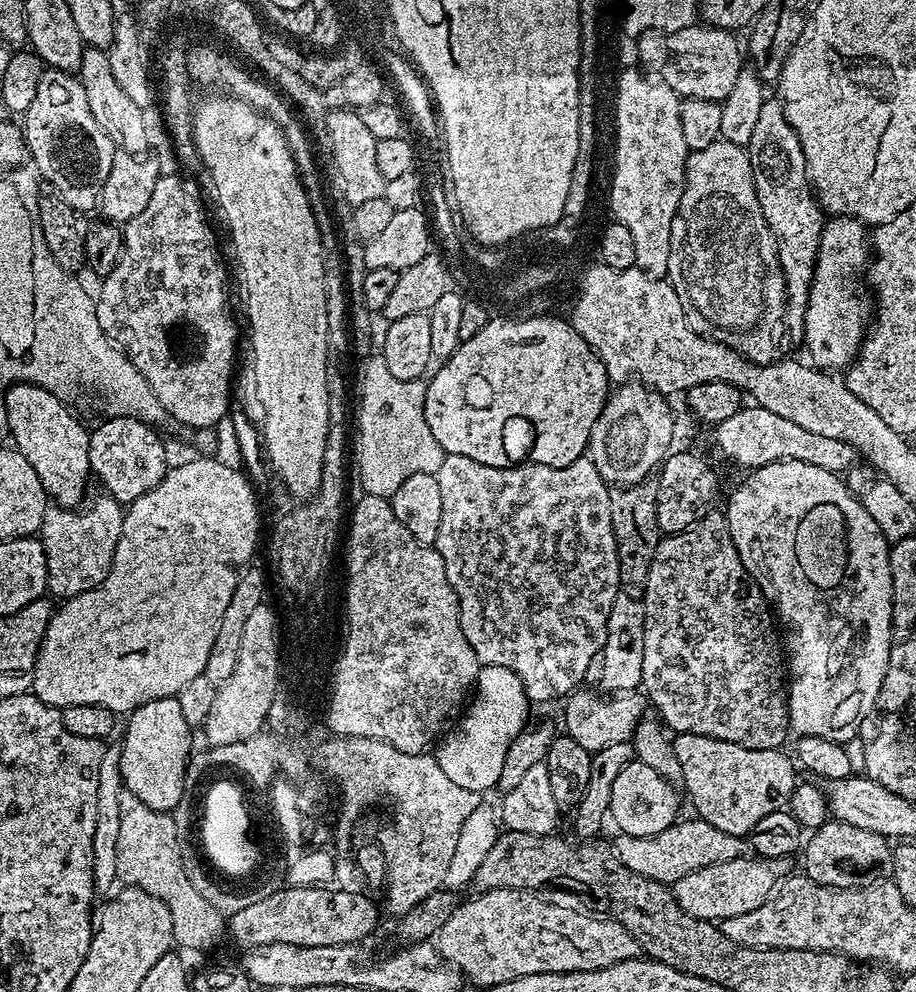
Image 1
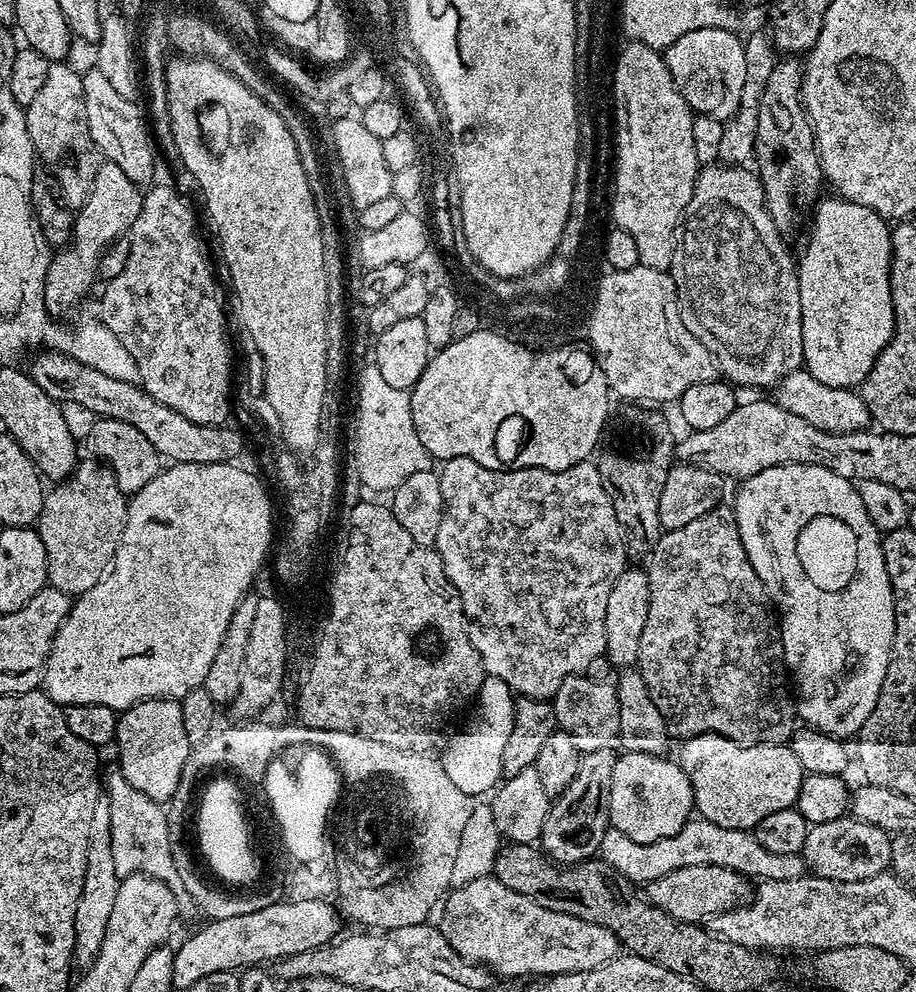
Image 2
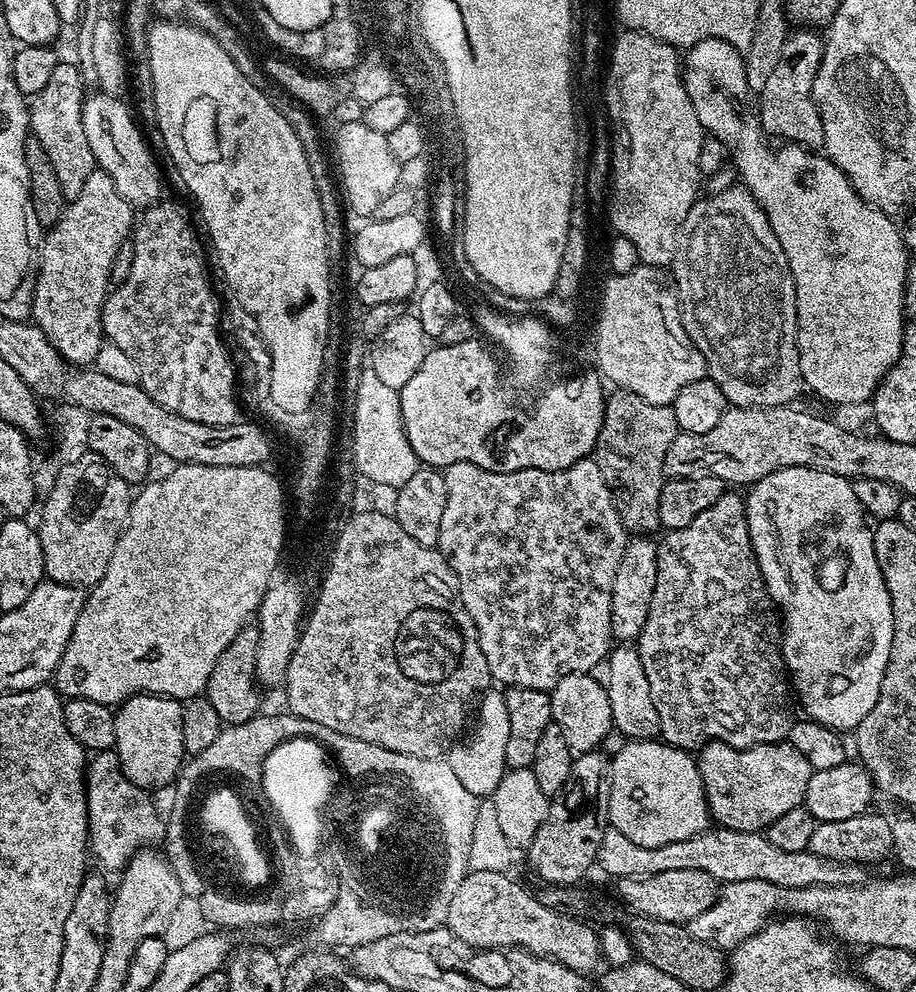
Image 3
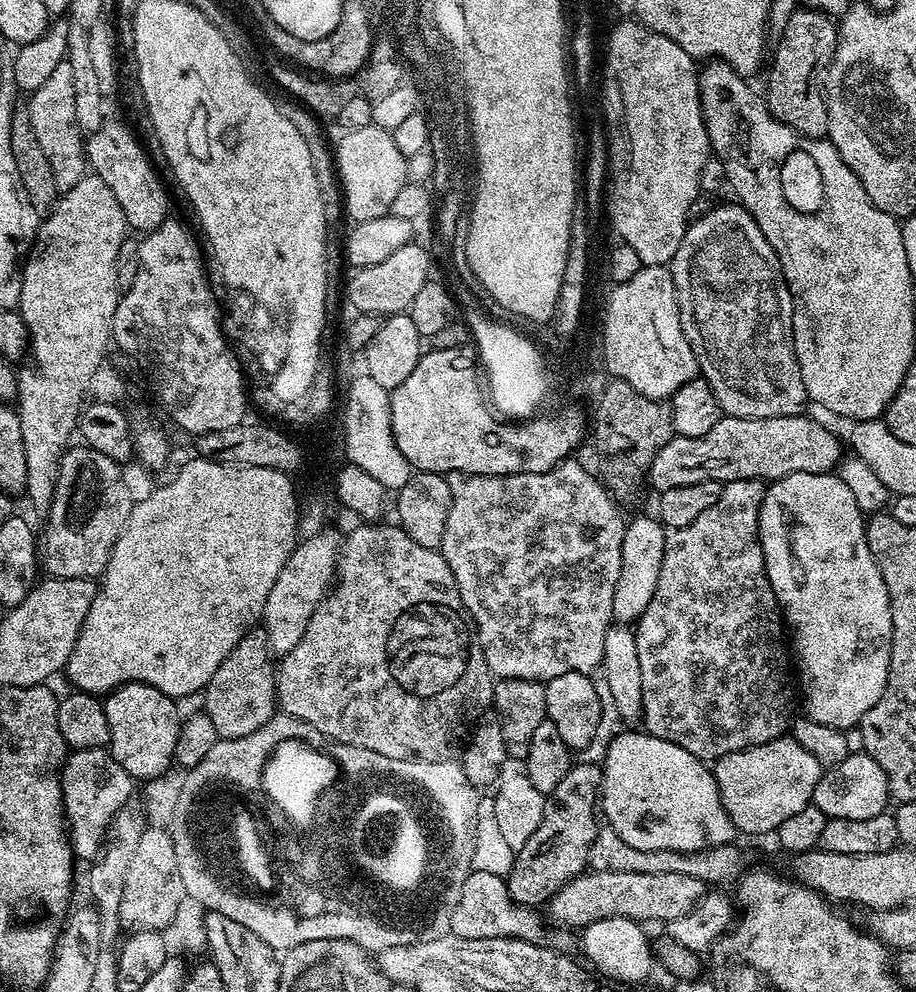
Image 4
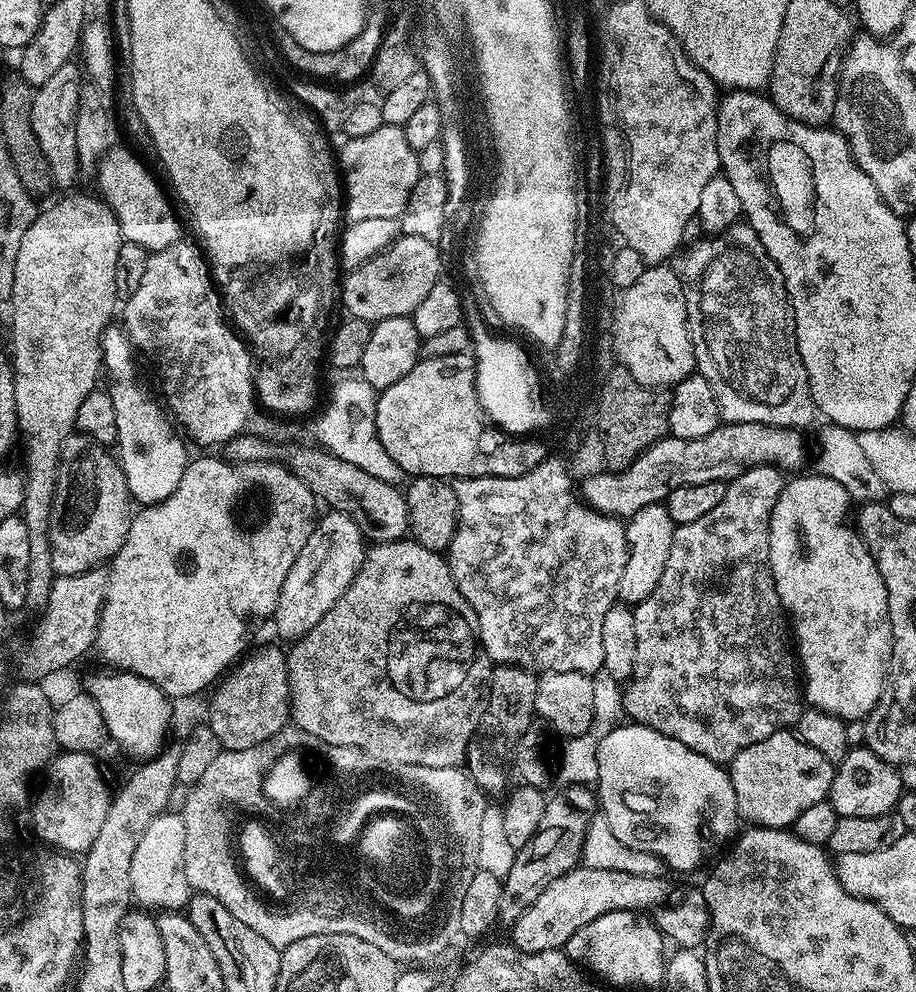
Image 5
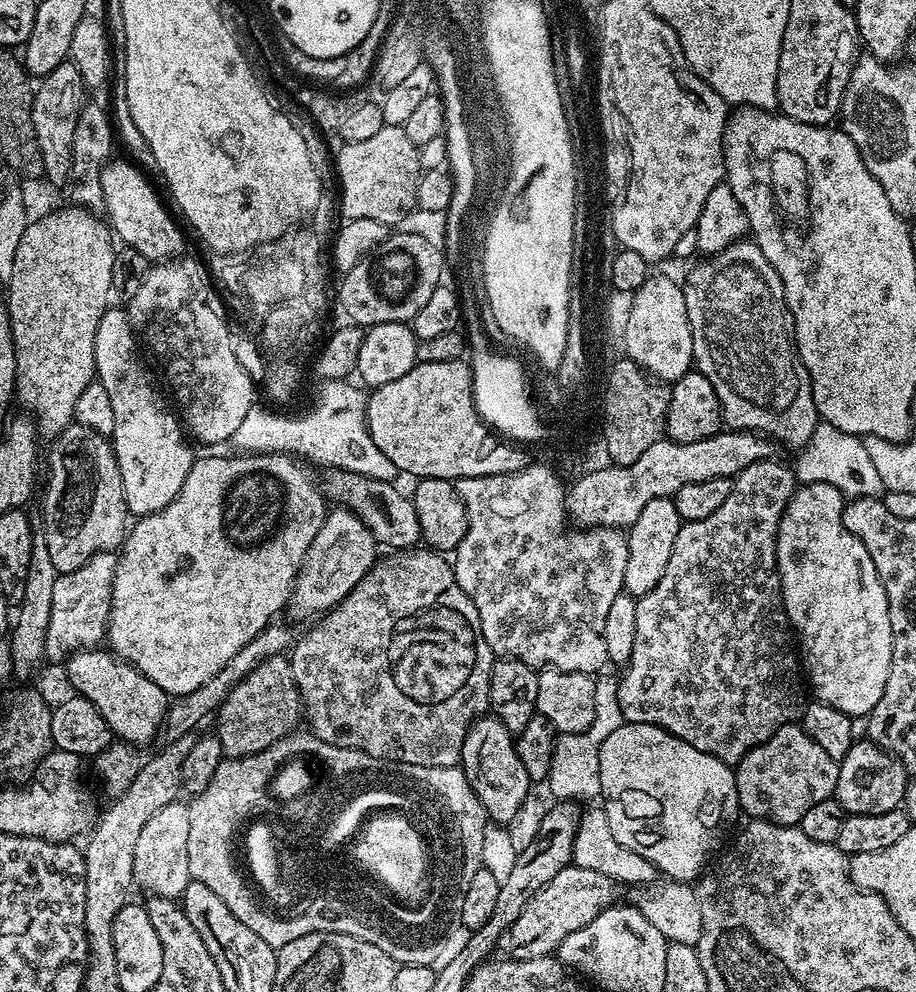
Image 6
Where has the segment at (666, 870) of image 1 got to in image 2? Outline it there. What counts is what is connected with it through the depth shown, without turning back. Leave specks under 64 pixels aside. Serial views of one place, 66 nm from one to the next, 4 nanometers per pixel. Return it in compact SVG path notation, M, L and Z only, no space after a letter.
M703 818L689 820L678 834L670 838L658 838L658 842L634 842L626 838L622 830L608 827L600 844L599 859L618 870L637 886L646 886L651 880L670 874L670 870L682 870L682 866L722 866L757 881L793 880L805 875L806 865L801 854L774 854L758 842L755 834L748 830L730 830L726 826L714 826L714 822Z

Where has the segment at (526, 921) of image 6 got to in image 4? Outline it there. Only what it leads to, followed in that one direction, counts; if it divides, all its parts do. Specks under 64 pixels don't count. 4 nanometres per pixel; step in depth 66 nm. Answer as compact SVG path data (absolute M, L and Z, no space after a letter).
M610 870L609 872L585 871L566 882L551 896L546 909L552 915L553 925L561 929L589 928L602 918L630 918L641 922L661 920L667 922L682 918L704 897L704 881L690 874L630 874Z

